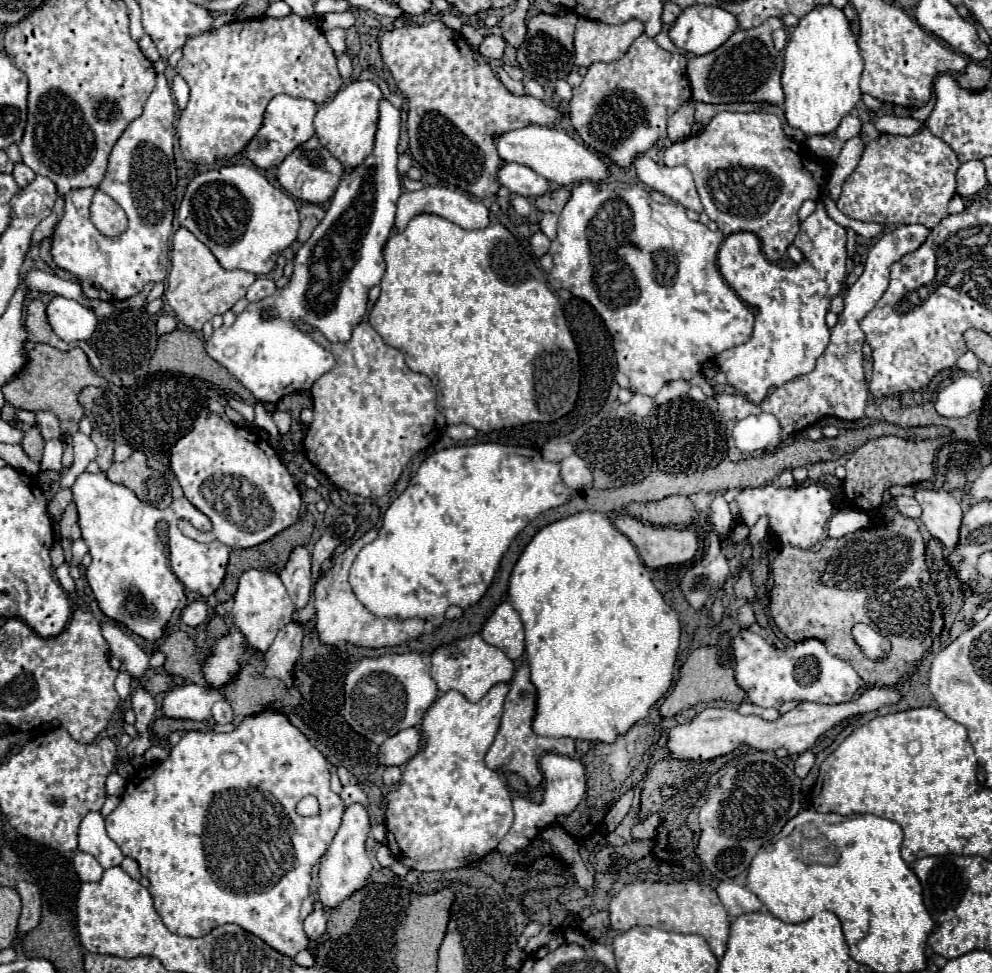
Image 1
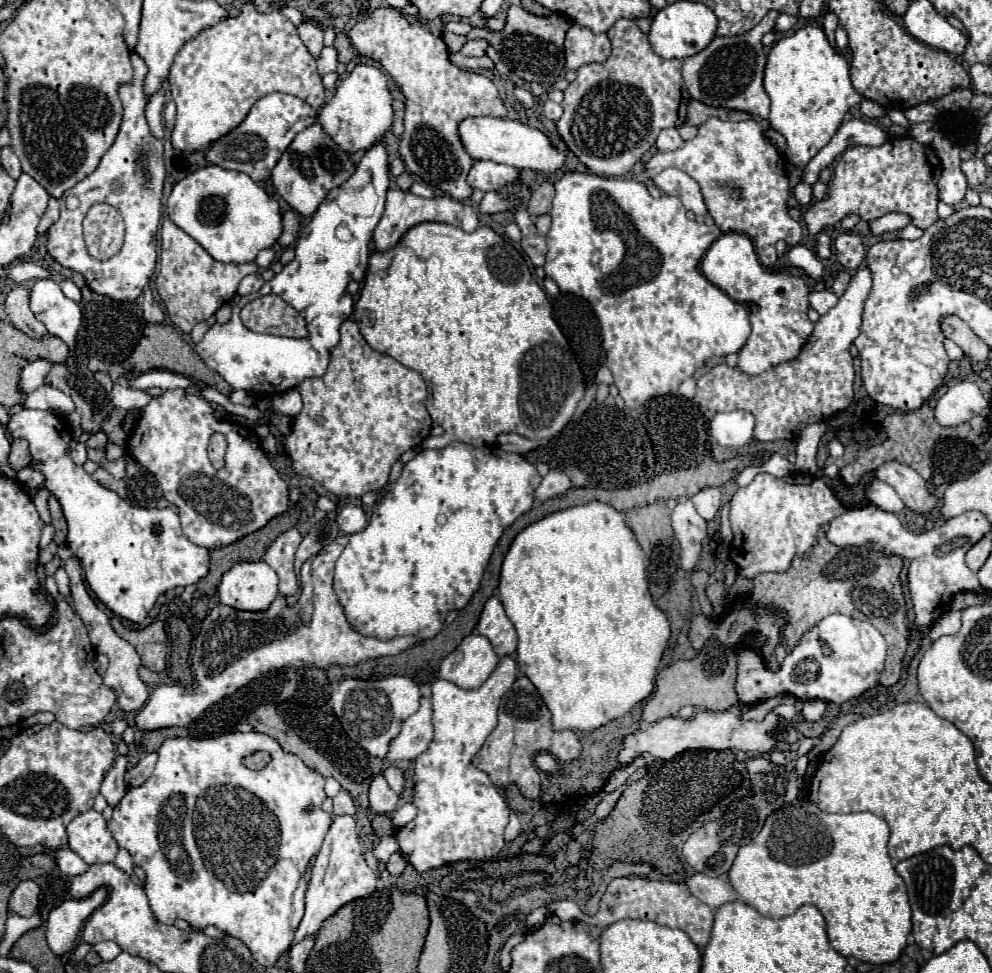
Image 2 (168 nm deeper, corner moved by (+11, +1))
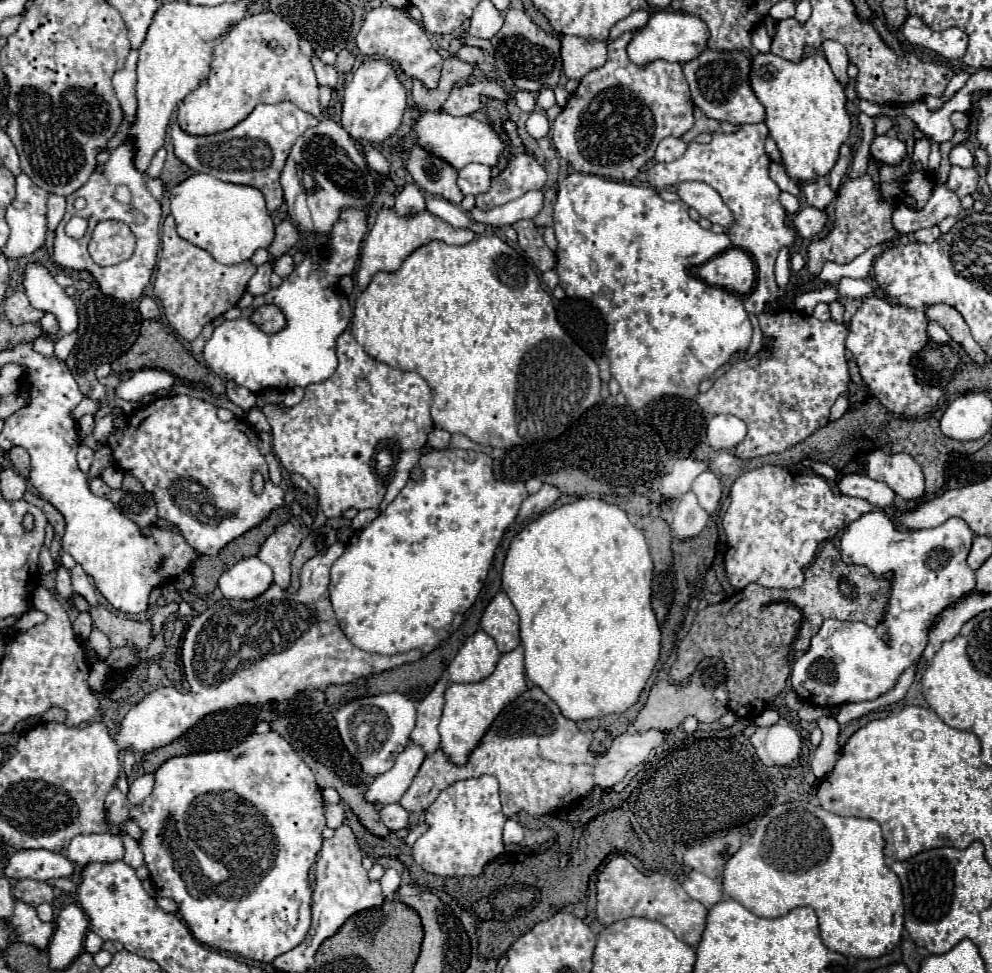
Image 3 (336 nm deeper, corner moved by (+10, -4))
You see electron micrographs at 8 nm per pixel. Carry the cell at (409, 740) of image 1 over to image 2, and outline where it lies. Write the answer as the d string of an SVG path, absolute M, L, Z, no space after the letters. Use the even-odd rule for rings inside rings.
M421 698L421 708L403 722L401 734L391 742L387 754L389 762L415 760L429 748L429 742L433 738L431 714L433 714L431 700Z

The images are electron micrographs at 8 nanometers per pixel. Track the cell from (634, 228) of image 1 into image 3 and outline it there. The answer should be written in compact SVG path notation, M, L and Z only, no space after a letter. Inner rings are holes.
M570 173L560 185L558 185L558 199L554 203L554 233L556 233L556 241L558 241L558 249L556 249L556 273L560 277L560 287L566 291L568 297L578 297L578 299L586 299L590 303L594 303L604 321L606 321L606 343L604 343L604 355L610 361L610 373L612 377L618 381L622 395L626 397L628 405L632 409L642 409L646 407L650 401L666 397L666 395L678 395L678 397L694 397L698 395L698 383L704 379L710 379L712 373L722 367L734 353L744 353L750 345L750 337L752 337L752 325L748 319L748 313L744 311L742 305L742 297L728 293L720 287L710 287L706 285L702 279L692 275L694 267L704 265L708 259L712 259L714 255L726 251L732 243L728 239L726 233L714 233L714 231L706 231L698 225L698 221L690 219L688 215L688 207L684 201L674 201L668 203L664 199L658 197L656 189L652 187L642 187L642 185L630 185L630 183L618 183L618 181L610 181L598 175L584 175L584 173Z

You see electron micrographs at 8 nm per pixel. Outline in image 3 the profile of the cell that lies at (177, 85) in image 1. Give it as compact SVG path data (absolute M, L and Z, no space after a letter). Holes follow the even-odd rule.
M282 101L276 105L258 105L242 123L216 135L206 135L206 137L186 135L178 127L178 123L172 123L170 137L174 143L176 157L182 159L190 169L198 173L208 173L228 183L252 185L260 189L268 203L268 211L274 213L284 201L278 177L290 153L290 147L306 129L314 125L318 125L318 119L314 115L304 113L300 107L296 107L290 101Z

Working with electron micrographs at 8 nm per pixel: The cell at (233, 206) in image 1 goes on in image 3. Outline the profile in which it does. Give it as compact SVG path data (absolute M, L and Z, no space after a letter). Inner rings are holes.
M196 173L172 189L170 211L176 219L178 235L208 251L222 265L248 261L258 249L266 249L274 241L274 221L262 193L252 185L226 183L212 175Z

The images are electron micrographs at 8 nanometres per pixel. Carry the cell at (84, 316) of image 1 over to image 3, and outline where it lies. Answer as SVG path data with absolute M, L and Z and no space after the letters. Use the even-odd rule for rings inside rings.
M32 263L24 273L24 289L34 309L52 313L58 321L58 333L54 339L62 339L78 329L78 311L72 297L54 281L46 267Z

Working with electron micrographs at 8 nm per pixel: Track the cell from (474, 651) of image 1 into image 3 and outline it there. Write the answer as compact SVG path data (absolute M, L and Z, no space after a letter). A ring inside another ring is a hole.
M476 631L456 653L448 665L448 679L452 683L478 683L484 681L500 659L496 643L484 631Z

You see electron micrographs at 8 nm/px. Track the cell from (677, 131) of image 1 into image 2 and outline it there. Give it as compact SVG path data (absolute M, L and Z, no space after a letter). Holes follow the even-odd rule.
M677 128L661 130L661 134L659 134L659 138L657 138L657 150L659 150L659 152L677 150L677 148L681 148L681 144L683 144L683 138L679 136Z

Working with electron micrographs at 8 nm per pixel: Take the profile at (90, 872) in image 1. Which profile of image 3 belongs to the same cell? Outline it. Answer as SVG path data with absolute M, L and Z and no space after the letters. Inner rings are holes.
M26 849L14 853L4 871L12 879L46 881L54 877L70 877L74 873L74 863L62 853L48 849Z

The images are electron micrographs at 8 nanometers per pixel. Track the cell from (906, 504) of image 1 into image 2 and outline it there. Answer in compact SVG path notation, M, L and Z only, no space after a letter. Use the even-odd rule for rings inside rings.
M877 478L865 488L865 494L867 494L867 498L869 498L875 506L879 506L879 508L883 508L883 510L887 510L887 512L897 514L897 512L903 510L903 502L901 502L901 498L897 496L897 492L895 492L889 484L885 484L885 482L877 480Z

